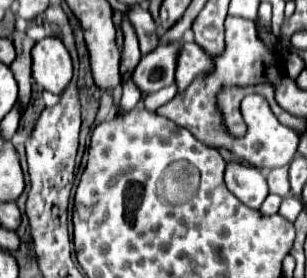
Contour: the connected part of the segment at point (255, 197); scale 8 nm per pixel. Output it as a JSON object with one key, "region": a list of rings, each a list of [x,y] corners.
{"region":[[[230,160],[226,164],[224,180],[226,180],[228,190],[248,208],[258,210],[260,204],[264,202],[264,198],[268,196],[266,178],[254,166],[246,166],[246,164],[240,164],[236,160]]]}

